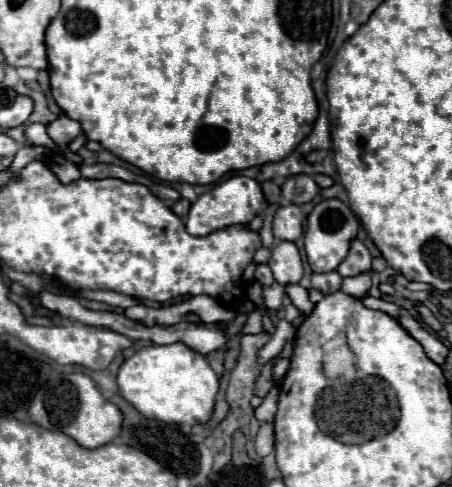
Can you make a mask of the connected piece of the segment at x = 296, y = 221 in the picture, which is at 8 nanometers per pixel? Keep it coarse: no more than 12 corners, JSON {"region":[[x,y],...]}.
{"region":[[297,205],[279,207],[273,235],[295,241],[303,235],[305,215]]}

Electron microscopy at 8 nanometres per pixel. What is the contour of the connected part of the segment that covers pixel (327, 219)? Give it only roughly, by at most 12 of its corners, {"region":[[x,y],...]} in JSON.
{"region":[[323,199],[307,217],[313,273],[337,269],[359,221],[343,201]]}

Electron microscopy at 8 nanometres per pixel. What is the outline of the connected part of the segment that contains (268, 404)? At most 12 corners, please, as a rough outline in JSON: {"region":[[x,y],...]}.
{"region":[[277,387],[265,395],[255,409],[255,417],[263,423],[273,423],[277,411]]}

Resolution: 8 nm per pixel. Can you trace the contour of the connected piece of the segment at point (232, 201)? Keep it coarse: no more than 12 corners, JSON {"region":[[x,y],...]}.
{"region":[[255,179],[221,181],[191,205],[187,231],[247,225],[265,197]]}

